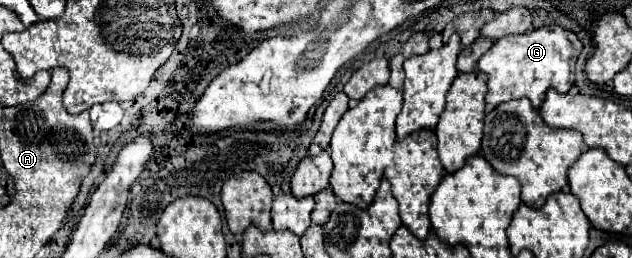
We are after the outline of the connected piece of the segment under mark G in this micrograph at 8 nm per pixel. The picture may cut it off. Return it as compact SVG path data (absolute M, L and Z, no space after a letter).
M559 24L499 38L477 64L477 68L487 74L487 106L495 108L511 98L527 96L533 106L539 108L549 88L555 88L557 92L569 92L575 82L575 62L581 50L583 44L577 34Z

